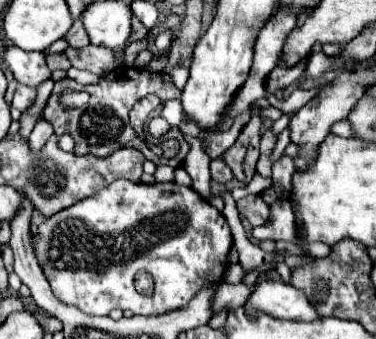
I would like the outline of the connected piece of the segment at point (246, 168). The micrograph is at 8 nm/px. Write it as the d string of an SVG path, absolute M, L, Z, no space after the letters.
M251 106L251 120L239 132L235 144L221 156L223 162L233 170L235 178L247 184L255 174L255 164L259 158L259 124L261 124L261 108Z

